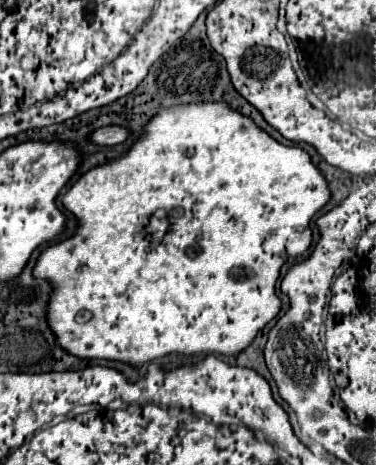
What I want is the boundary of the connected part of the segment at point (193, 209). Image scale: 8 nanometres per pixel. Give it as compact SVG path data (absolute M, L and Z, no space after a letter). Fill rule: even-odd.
M190 102L190 104L178 104L172 108L160 110L156 116L148 120L144 126L142 136L130 146L130 150L120 156L114 162L96 166L88 172L84 172L74 186L64 194L62 202L68 212L74 214L78 220L76 232L42 250L36 266L32 270L34 278L46 280L50 286L50 300L46 306L46 320L48 326L56 338L56 344L66 350L68 354L76 358L102 358L102 360L118 360L124 364L130 364L134 368L140 368L146 362L152 362L156 358L164 358L168 354L180 354L180 356L198 356L198 354L224 354L224 356L238 356L242 350L246 350L256 334L278 316L280 312L280 298L276 294L276 280L282 264L288 262L288 258L302 256L310 244L312 244L312 228L310 220L312 216L326 206L330 200L330 188L326 178L322 178L322 172L312 162L310 154L302 150L300 146L284 146L276 142L270 134L260 130L252 118L230 110L226 102ZM164 208L170 216L170 230L164 236L164 242L158 246L152 246L148 238L140 236L140 230L148 224L154 210ZM90 310L94 316L90 322L76 322L78 312Z

